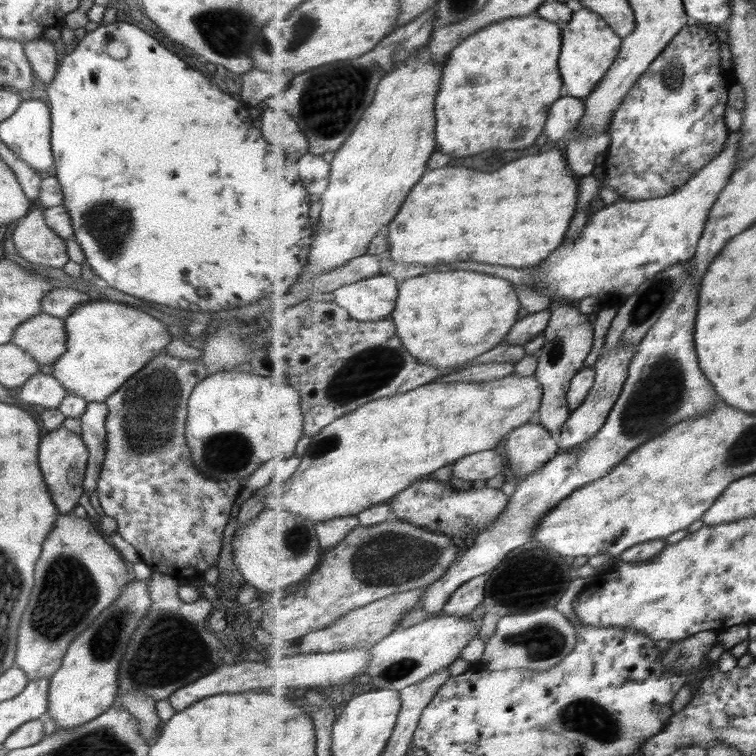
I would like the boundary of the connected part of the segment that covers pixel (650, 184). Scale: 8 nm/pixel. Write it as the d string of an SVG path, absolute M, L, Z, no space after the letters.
M690 23L626 97L609 129L613 141L605 165L608 186L622 192L622 198L640 201L671 196L725 152L732 133L726 120L726 107L730 84L734 80L732 71L722 66L724 60L720 56L720 43L717 29L707 24Z

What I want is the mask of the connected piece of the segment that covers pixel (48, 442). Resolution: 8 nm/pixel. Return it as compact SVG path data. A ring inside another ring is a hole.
M63 425L40 439L38 466L50 492L50 498L60 514L73 512L79 504L78 500L84 490L84 475L89 458L85 447L81 434L70 432Z

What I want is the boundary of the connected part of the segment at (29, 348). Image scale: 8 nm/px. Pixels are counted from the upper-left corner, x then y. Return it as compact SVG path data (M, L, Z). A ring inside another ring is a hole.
M40 312L14 329L11 343L30 354L36 364L51 365L66 351L64 320Z

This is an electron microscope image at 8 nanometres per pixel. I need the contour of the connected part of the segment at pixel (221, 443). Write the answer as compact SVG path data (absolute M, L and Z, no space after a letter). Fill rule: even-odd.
M247 368L209 374L193 389L187 405L185 434L192 464L202 476L226 484L232 478L249 477L267 461L293 458L303 451L307 442L302 398L294 385L285 379L268 379Z

